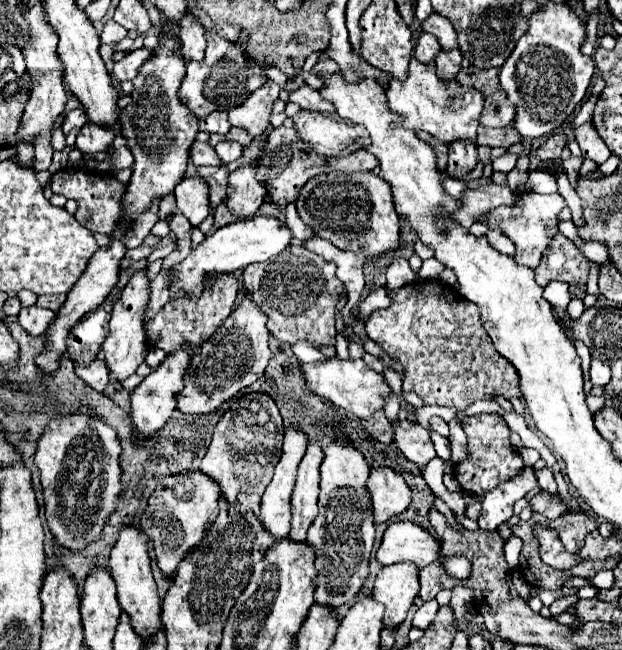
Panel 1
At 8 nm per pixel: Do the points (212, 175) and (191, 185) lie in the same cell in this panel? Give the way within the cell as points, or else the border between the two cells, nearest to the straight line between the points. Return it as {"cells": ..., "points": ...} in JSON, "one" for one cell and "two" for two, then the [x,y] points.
{"cells":"two","points":[[198,175],[208,185],[209,199],[211,202],[211,211]]}

